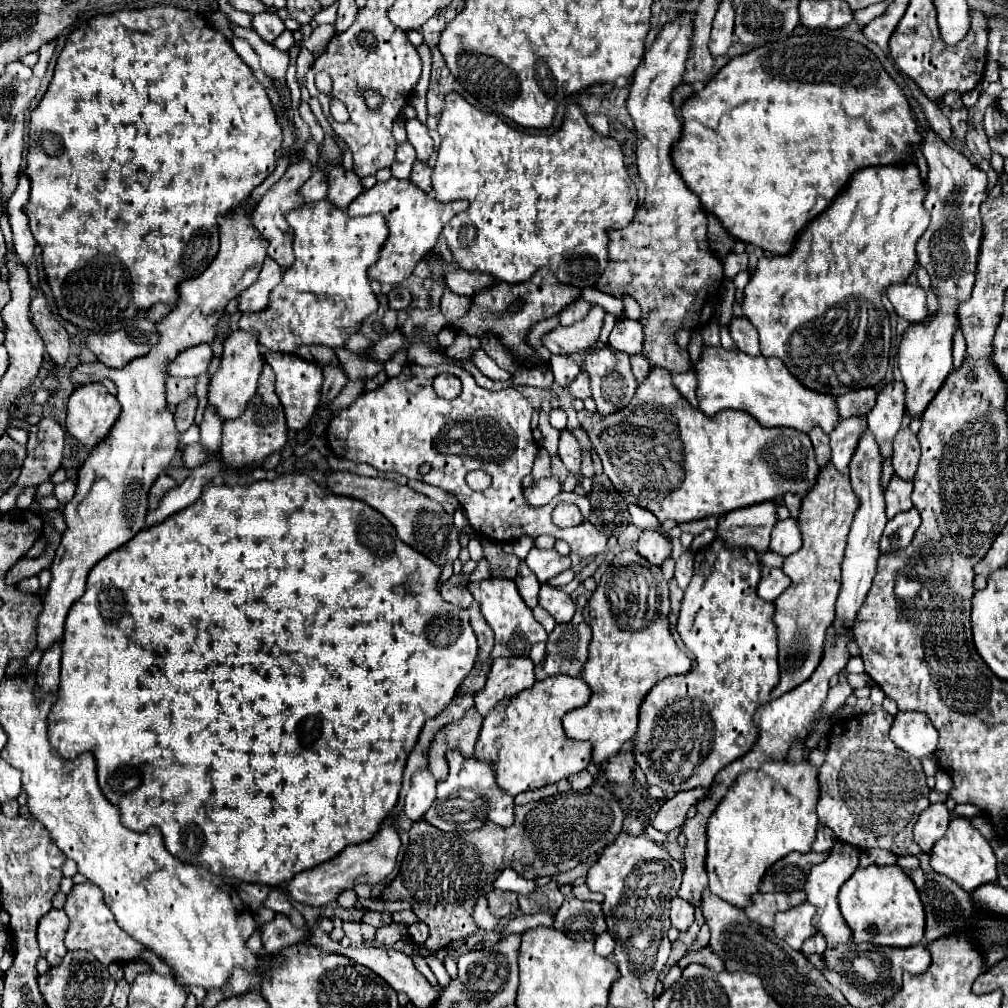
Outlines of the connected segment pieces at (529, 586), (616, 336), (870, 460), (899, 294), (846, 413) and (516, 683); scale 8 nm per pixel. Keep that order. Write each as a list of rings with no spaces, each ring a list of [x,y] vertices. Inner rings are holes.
[[[520,562],[518,566],[518,574],[514,578],[516,586],[518,586],[518,592],[522,596],[522,600],[526,602],[528,608],[536,608],[538,606],[538,590],[540,590],[540,584],[536,580],[536,576],[528,570],[528,566],[524,562]]]
[[[620,320],[610,332],[610,348],[626,352],[628,356],[640,354],[644,346],[644,330],[638,320]]]
[[[866,430],[862,434],[862,440],[854,452],[854,458],[850,462],[850,478],[852,478],[852,488],[860,498],[860,508],[854,516],[850,534],[848,534],[848,546],[846,546],[846,554],[844,554],[844,562],[842,562],[842,590],[838,594],[838,602],[836,602],[836,618],[832,622],[832,642],[836,642],[836,638],[846,636],[852,630],[852,624],[856,620],[858,610],[862,608],[866,594],[872,586],[874,574],[876,574],[876,562],[880,556],[880,534],[884,530],[886,524],[886,512],[884,512],[884,490],[882,490],[882,456],[878,450],[878,444],[872,436],[870,430]]]
[[[894,284],[888,288],[888,300],[896,314],[908,322],[922,322],[928,316],[926,292],[912,284]]]
[[[864,388],[864,390],[852,390],[848,394],[842,394],[836,398],[836,408],[840,420],[852,418],[852,416],[866,416],[874,404],[876,404],[876,388]]]
[[[496,658],[486,680],[484,690],[474,696],[476,710],[486,716],[502,698],[516,696],[520,690],[536,682],[534,662],[528,658]]]

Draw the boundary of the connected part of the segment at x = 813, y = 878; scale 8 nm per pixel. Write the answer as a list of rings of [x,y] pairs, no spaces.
[[[836,840],[834,846],[832,846],[832,854],[822,864],[812,866],[810,876],[806,880],[806,886],[804,886],[804,890],[808,894],[808,902],[816,906],[816,916],[814,916],[812,924],[826,938],[828,948],[836,948],[840,944],[852,942],[852,934],[850,934],[850,930],[848,930],[848,926],[846,926],[846,922],[844,922],[844,918],[840,914],[840,908],[838,908],[838,890],[856,872],[858,856],[860,856],[858,848]]]

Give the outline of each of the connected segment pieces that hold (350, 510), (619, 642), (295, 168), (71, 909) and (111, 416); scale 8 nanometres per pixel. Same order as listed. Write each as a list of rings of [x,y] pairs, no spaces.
[[[284,474],[284,476],[278,476],[276,480],[268,482],[267,479],[264,479],[260,482],[254,482],[254,484],[248,484],[248,486],[206,484],[202,488],[200,498],[194,504],[172,514],[170,518],[166,518],[160,524],[144,528],[138,536],[134,536],[130,542],[126,542],[118,550],[110,552],[106,558],[102,558],[102,562],[98,562],[90,570],[86,592],[80,600],[74,602],[74,606],[70,608],[68,618],[66,618],[64,640],[62,640],[60,688],[58,688],[56,702],[52,704],[52,710],[48,714],[48,740],[64,760],[74,760],[75,756],[85,752],[94,754],[100,790],[114,806],[120,808],[122,826],[126,826],[128,830],[144,832],[150,826],[156,826],[156,828],[160,828],[160,832],[164,836],[166,850],[170,850],[182,862],[206,868],[212,874],[224,874],[230,878],[238,878],[242,882],[280,886],[280,884],[292,880],[298,872],[314,868],[314,866],[338,856],[346,846],[370,840],[380,830],[380,826],[384,824],[384,820],[388,818],[388,814],[392,812],[392,808],[398,802],[406,758],[412,752],[424,722],[430,718],[436,718],[442,710],[446,710],[446,706],[452,702],[454,694],[458,692],[458,686],[474,668],[474,662],[478,656],[478,644],[476,644],[476,636],[474,636],[474,630],[472,630],[470,620],[468,620],[468,612],[442,600],[442,596],[438,592],[440,572],[442,572],[442,568],[438,564],[434,564],[426,556],[418,554],[414,548],[406,546],[398,538],[394,526],[386,518],[382,518],[382,514],[378,510],[366,506],[366,502],[362,502],[362,500],[336,496],[336,494],[328,492],[326,488],[320,488],[306,474]]]
[[[594,592],[590,600],[590,656],[582,670],[584,682],[592,690],[592,698],[586,706],[572,710],[564,716],[564,732],[570,740],[592,744],[592,762],[602,764],[616,756],[624,742],[630,742],[638,728],[638,712],[642,698],[660,680],[672,674],[686,674],[692,660],[682,652],[668,630],[668,598],[660,598],[660,608],[638,610],[638,626],[626,626],[618,622],[618,610],[606,602],[606,596]]]
[[[304,158],[302,162],[298,162],[298,164],[288,166],[286,174],[264,194],[264,198],[260,200],[260,204],[256,206],[254,216],[252,216],[252,222],[254,222],[256,230],[270,242],[270,246],[268,246],[268,256],[272,256],[272,258],[280,264],[282,270],[286,270],[286,268],[290,268],[290,266],[294,264],[294,252],[292,252],[294,234],[292,234],[292,228],[290,228],[290,224],[286,222],[284,214],[286,214],[288,210],[298,208],[298,206],[304,204],[304,202],[302,202],[302,194],[300,194],[298,188],[310,178],[310,174],[312,174],[312,164],[310,164],[306,158]]]
[[[84,882],[72,888],[72,892],[68,894],[64,912],[70,918],[70,928],[66,932],[66,948],[68,950],[86,950],[90,954],[94,954],[104,966],[118,962],[118,964],[126,964],[134,958],[138,958],[138,954],[144,950],[144,946],[140,942],[136,942],[134,938],[130,938],[114,920],[114,914],[110,912],[110,908],[106,906],[104,898],[102,898],[102,890],[98,890],[98,886],[94,886],[92,882]]]
[[[104,384],[78,386],[66,404],[66,428],[88,450],[94,448],[118,420],[120,406]]]

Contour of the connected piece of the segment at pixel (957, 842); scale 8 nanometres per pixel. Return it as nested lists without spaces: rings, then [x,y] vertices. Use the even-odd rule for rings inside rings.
[[[952,818],[946,834],[934,844],[930,854],[930,866],[948,878],[952,878],[962,890],[970,892],[986,882],[996,882],[996,856],[992,852],[990,842],[972,828],[970,820],[966,818]]]

